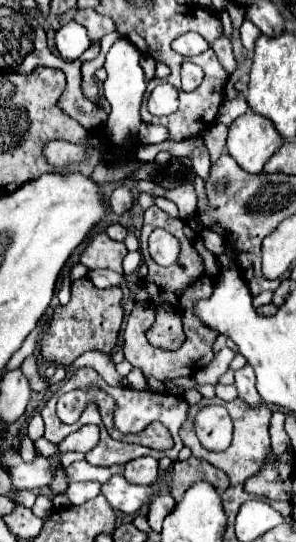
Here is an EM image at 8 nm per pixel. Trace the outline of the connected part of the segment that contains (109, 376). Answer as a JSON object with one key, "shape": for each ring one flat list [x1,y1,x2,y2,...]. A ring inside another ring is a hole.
{"shape":[[90,351,90,353,84,353,82,357,78,357,72,365,72,369,78,369,78,367,92,367,108,385,116,385,116,387,130,387,128,381,124,377,118,375,114,363,112,363,112,357,106,355,106,353,100,353,100,351]]}

